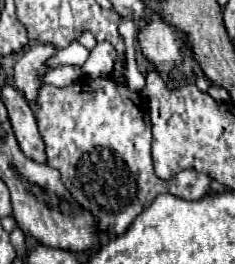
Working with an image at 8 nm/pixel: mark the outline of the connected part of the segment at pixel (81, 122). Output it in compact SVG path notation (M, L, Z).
M83 77L81 81L75 81L63 89L53 85L41 85L33 111L37 115L39 131L45 139L47 165L55 167L61 173L69 193L83 209L91 211L97 217L97 229L103 233L105 231L115 231L117 235L125 233L129 225L135 221L135 217L145 209L145 197L147 205L151 205L159 193L173 193L177 197L185 197L187 201L195 201L205 197L211 189L213 179L195 169L179 171L171 179L159 179L155 175L151 161L151 123L145 123L139 95L131 91L127 85L115 83L109 77L99 79Z

